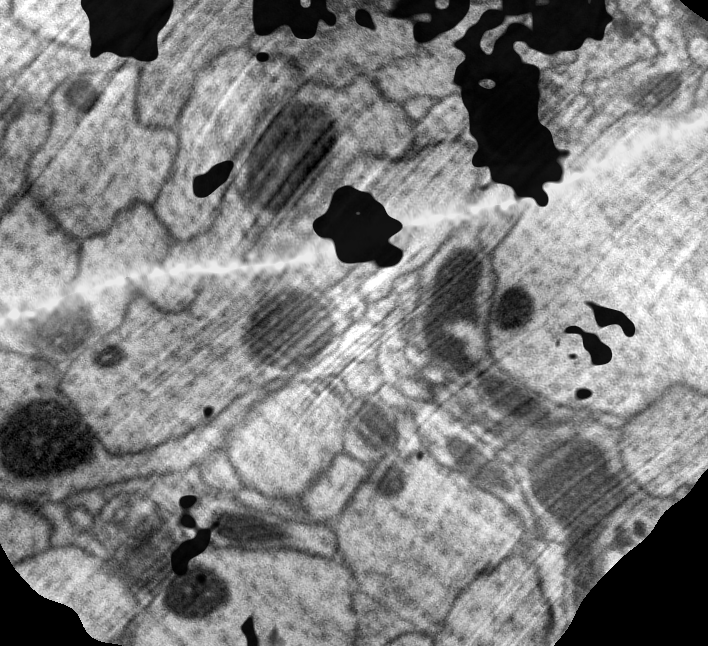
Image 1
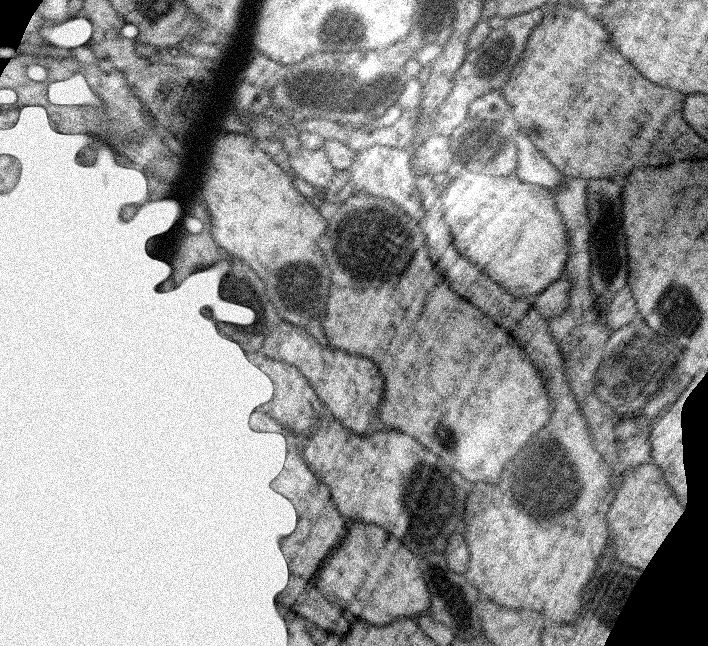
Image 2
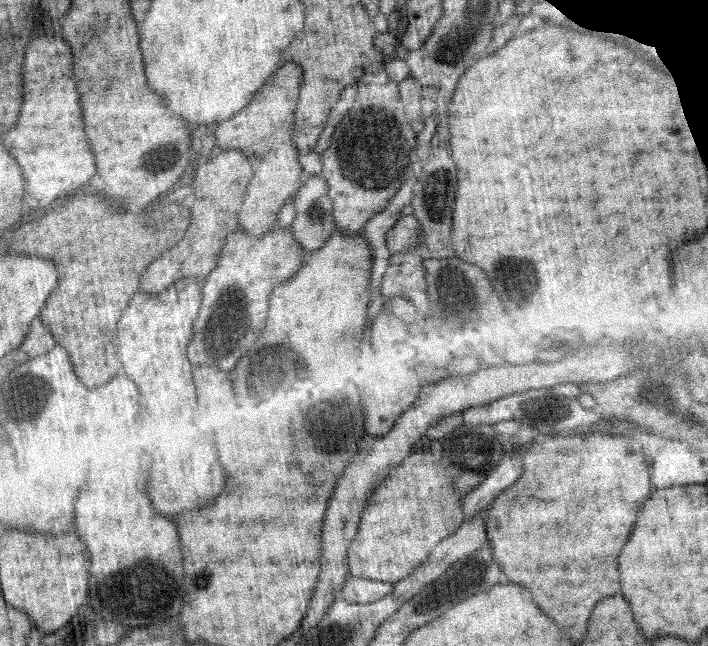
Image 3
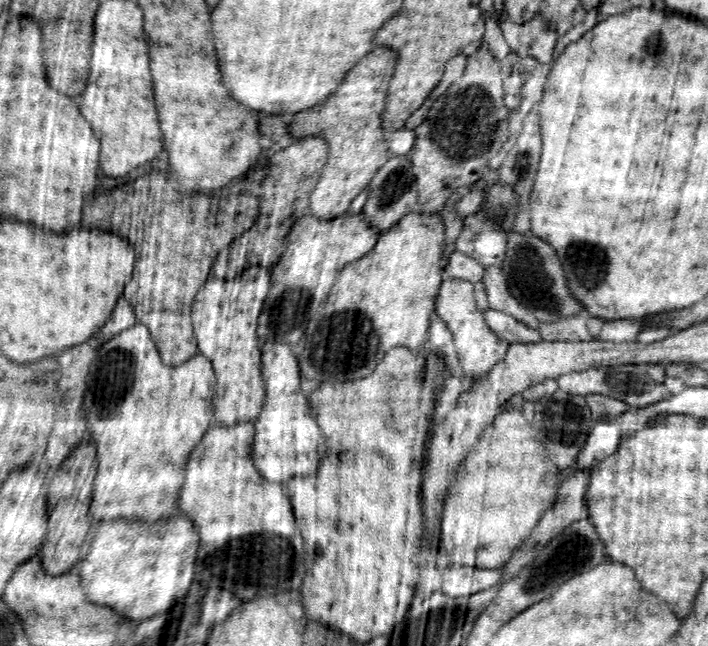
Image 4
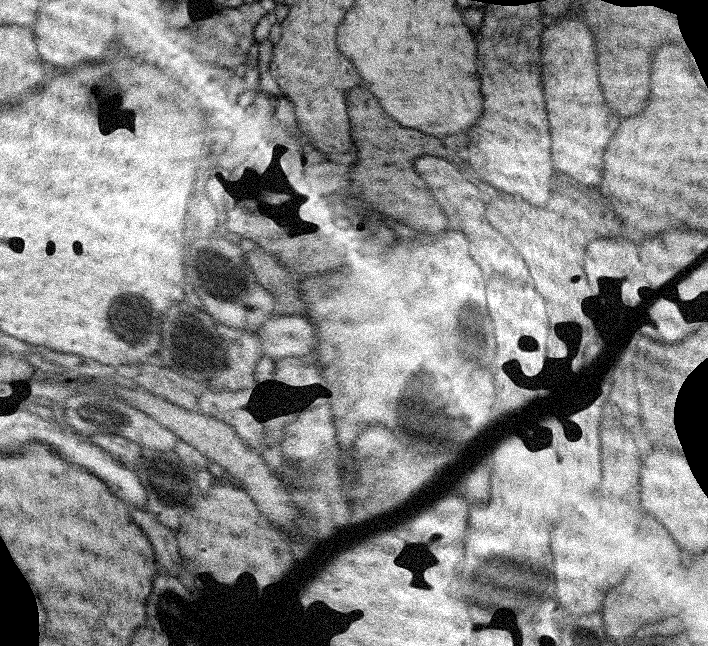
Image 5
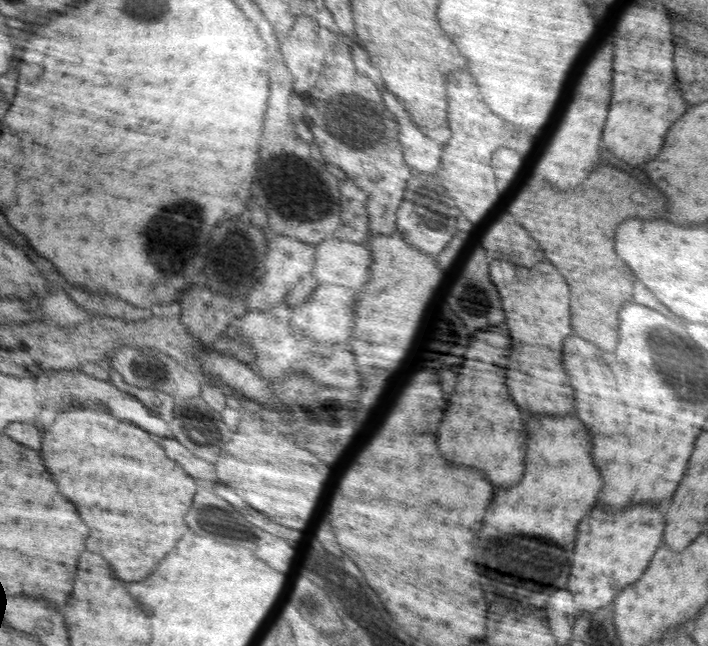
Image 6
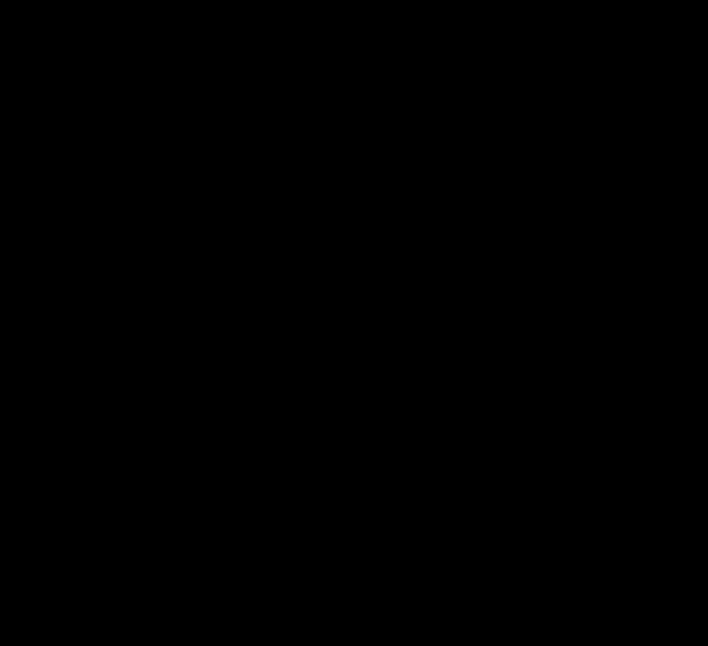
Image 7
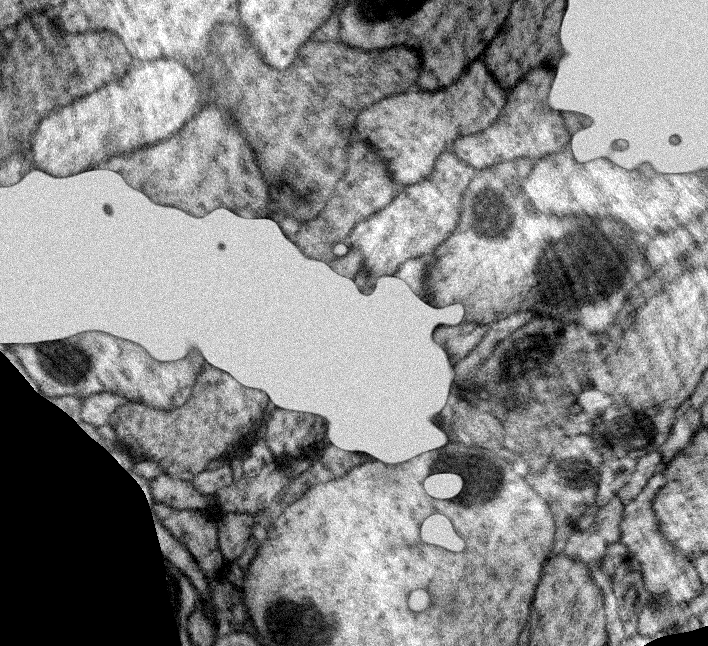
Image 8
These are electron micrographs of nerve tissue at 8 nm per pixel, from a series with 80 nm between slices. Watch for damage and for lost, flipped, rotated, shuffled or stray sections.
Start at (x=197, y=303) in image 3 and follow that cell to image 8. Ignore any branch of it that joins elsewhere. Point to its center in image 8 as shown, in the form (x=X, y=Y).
(x=409, y=129)

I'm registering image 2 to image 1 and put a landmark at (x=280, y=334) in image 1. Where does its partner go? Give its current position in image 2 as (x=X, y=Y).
(x=376, y=254)

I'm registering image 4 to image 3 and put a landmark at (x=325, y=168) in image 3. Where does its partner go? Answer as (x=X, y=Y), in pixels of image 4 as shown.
(x=415, y=138)

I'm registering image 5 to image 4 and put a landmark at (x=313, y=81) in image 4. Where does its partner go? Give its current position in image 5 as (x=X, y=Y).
(x=406, y=102)

